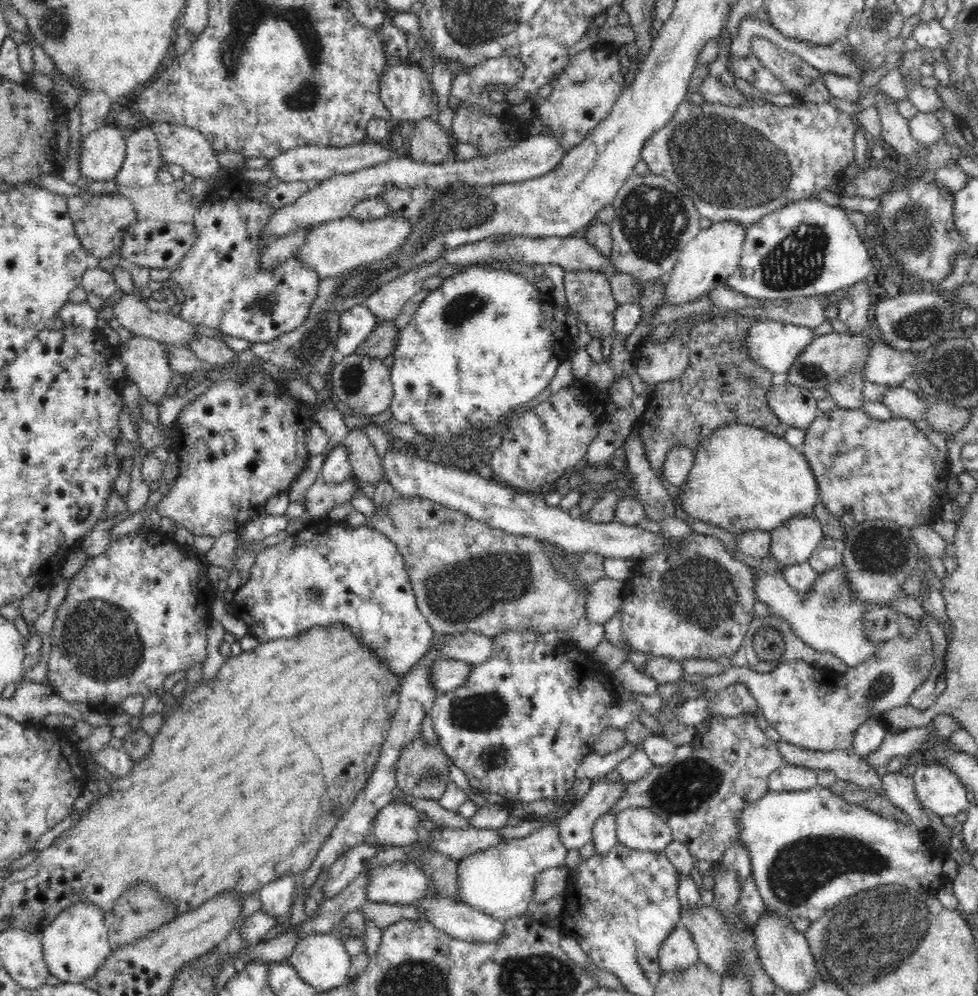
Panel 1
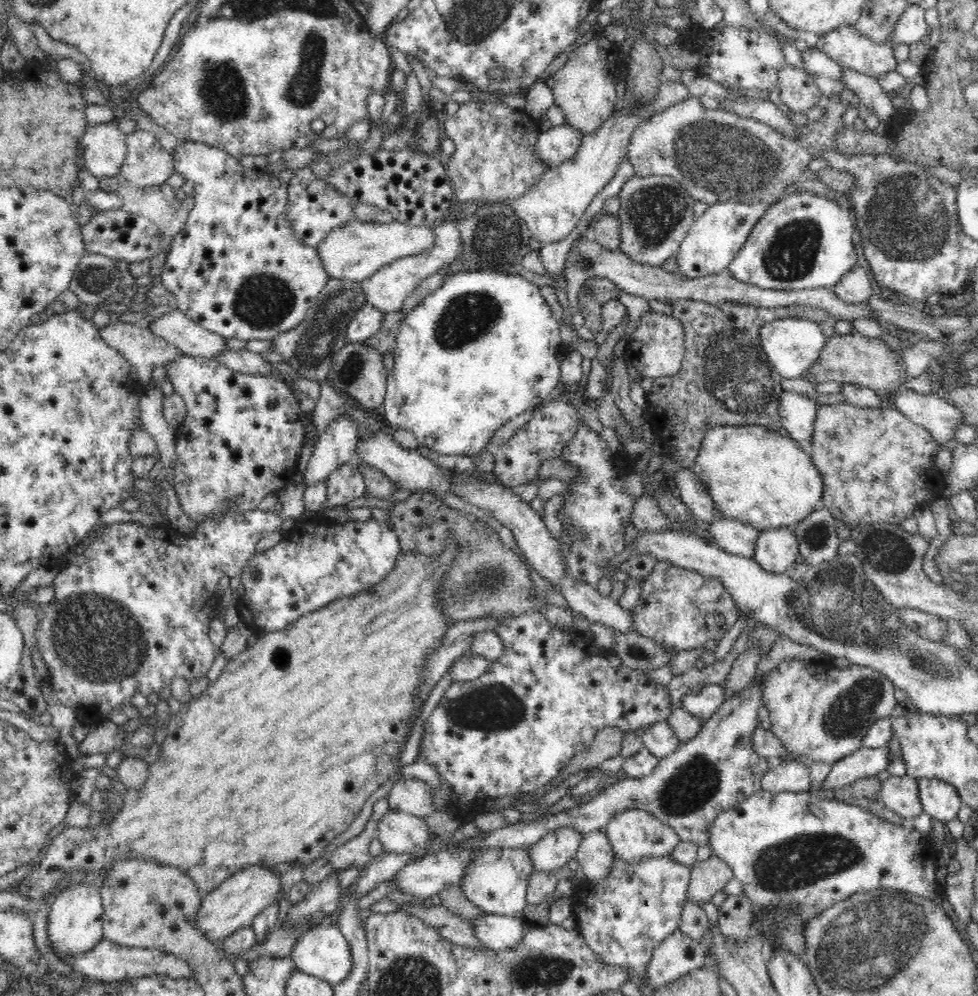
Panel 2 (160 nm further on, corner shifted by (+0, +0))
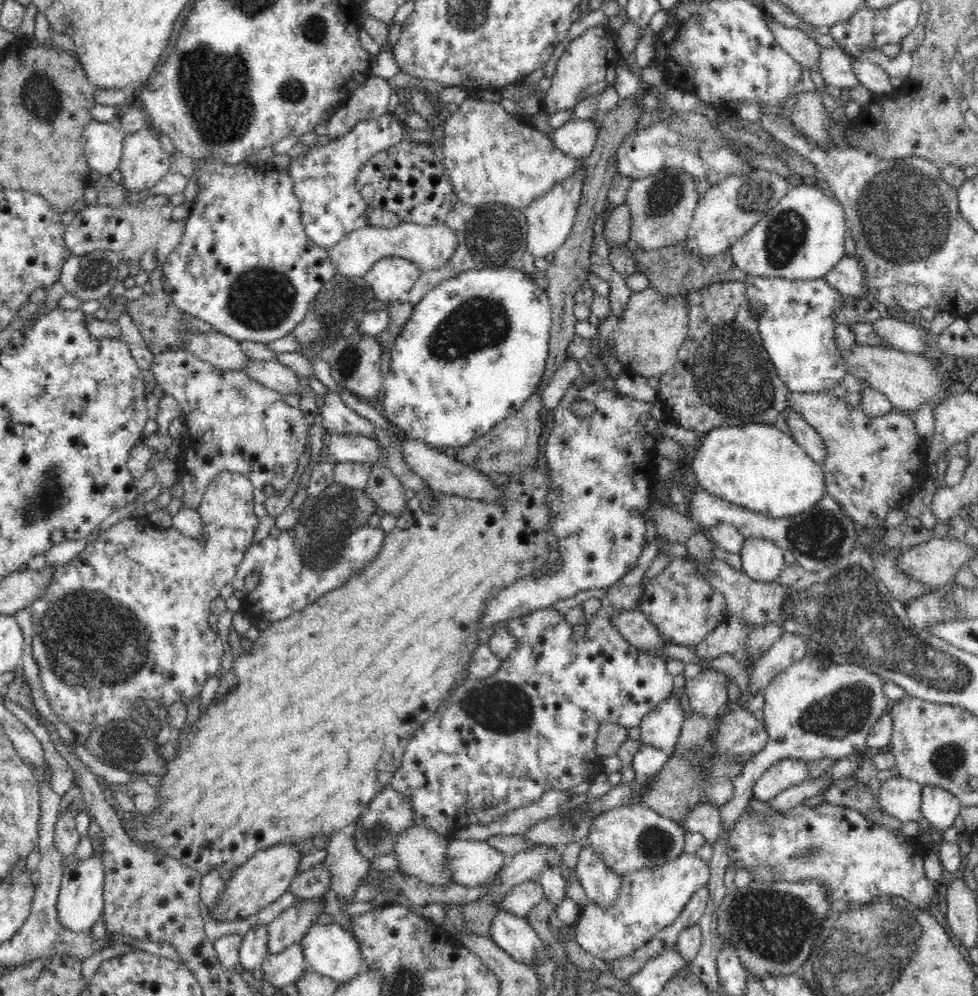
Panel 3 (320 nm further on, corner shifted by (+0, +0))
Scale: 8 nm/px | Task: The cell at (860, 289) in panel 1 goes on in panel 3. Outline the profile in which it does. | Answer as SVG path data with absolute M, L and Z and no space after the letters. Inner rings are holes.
M846 255L828 272L827 281L834 289L838 289L844 298L858 298L865 288L862 267L858 258Z

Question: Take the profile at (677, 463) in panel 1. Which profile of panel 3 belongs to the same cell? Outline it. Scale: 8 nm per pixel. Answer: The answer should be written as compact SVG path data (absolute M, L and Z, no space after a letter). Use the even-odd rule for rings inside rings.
M699 484L696 485L693 498L688 504L688 516L705 529L712 525L726 523L736 527L745 540L750 538L765 538L773 540L782 550L790 550L795 555L802 568L808 572L820 572L824 568L836 564L842 556L850 554L857 539L858 526L830 495L826 492L822 500L818 501L811 509L805 510L794 516L782 518L766 517L754 511L715 497L706 492Z

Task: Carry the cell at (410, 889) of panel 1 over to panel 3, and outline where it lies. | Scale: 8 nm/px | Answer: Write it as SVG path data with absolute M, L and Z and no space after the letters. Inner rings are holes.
M454 837L448 842L446 865L454 885L462 888L486 885L496 878L504 863L502 852L488 841Z

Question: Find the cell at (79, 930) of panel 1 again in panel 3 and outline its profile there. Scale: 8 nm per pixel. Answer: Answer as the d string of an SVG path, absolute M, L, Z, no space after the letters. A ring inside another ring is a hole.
M94 852L89 859L76 860L70 862L68 866L63 868L63 878L61 881L61 887L59 890L59 896L57 900L57 913L60 923L66 927L66 929L78 934L82 930L91 931L94 923L103 916L104 906L104 884L105 884L105 872L104 865L102 865L102 859Z

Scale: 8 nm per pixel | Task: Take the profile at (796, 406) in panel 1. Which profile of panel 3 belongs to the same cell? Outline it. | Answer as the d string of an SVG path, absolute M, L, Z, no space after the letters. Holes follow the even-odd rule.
M789 410L786 416L790 435L808 453L808 456L821 467L826 460L826 445L820 433L810 426L796 411Z

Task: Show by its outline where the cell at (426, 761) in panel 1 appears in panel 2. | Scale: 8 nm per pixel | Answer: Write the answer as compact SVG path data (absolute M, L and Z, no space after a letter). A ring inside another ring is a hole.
M401 776L386 797L389 810L421 817L434 814L431 788L421 779Z

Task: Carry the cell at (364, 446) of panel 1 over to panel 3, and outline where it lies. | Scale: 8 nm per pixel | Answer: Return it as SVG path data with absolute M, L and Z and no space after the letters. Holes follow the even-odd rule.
M374 464L370 470L367 487L368 496L377 504L379 512L399 515L407 505L405 486L390 472L390 466Z

